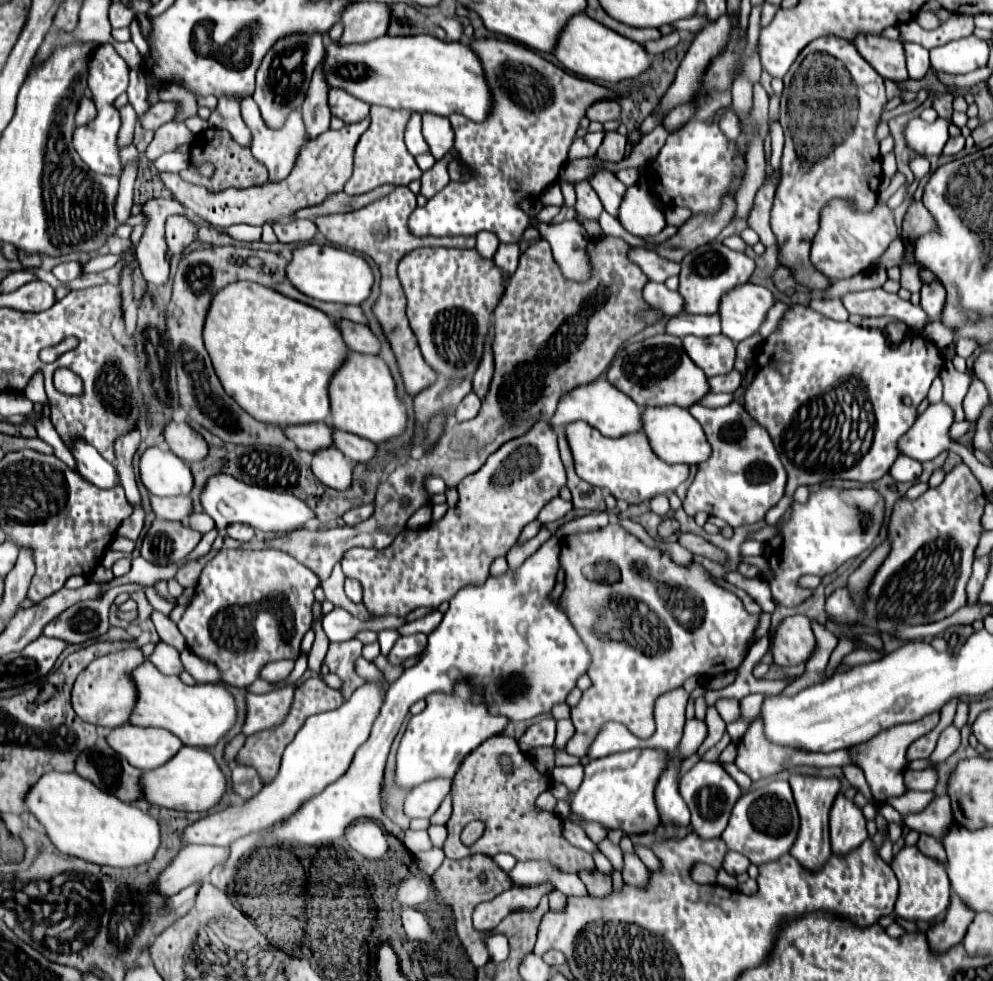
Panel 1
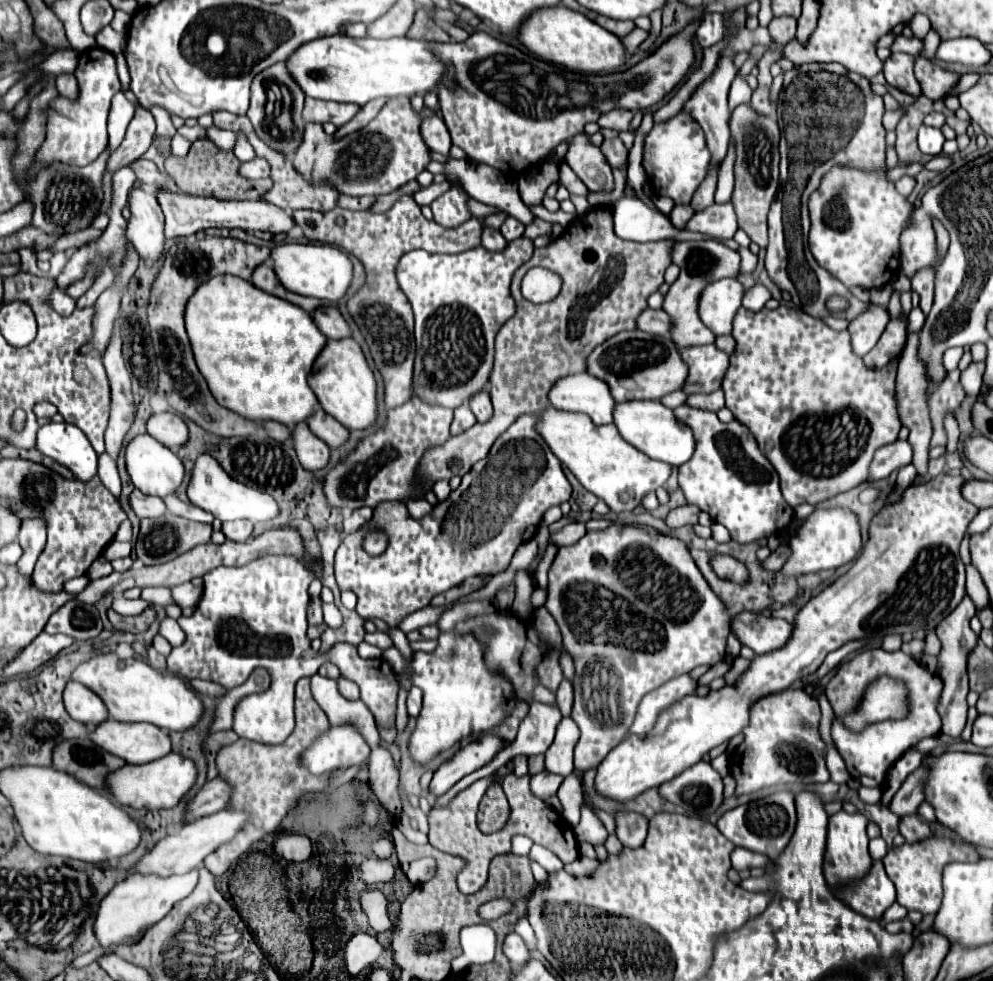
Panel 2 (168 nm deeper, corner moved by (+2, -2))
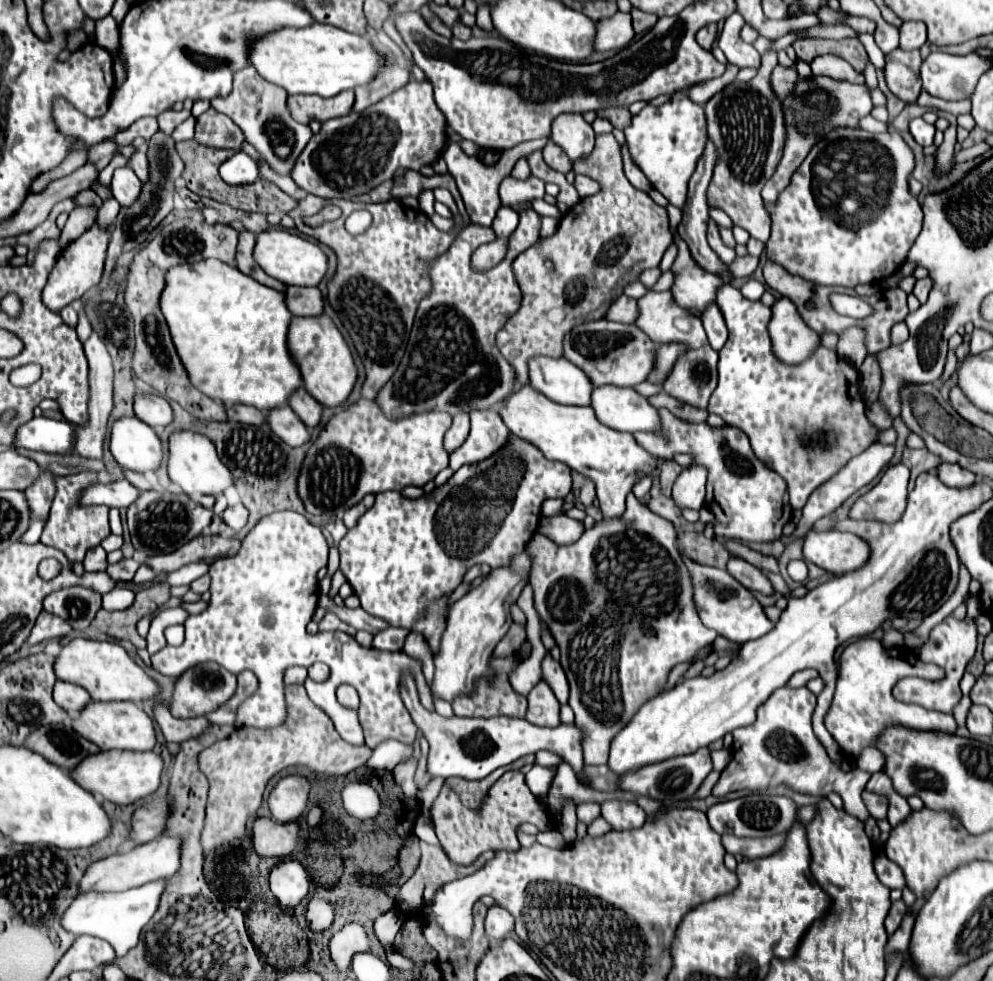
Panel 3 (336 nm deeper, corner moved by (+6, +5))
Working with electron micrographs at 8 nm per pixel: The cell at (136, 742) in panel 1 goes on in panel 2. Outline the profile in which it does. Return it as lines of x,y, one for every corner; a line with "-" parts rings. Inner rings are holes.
108,718
90,732
90,740
128,764
158,760
172,750
168,732
148,722
118,722

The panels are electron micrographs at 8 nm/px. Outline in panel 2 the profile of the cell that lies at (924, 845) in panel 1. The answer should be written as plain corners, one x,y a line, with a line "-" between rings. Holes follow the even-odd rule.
918,814
902,816
900,824
898,824
898,830
900,830
900,834
904,836
906,842
920,842
920,840
924,840
932,834
930,826
924,820
920,820

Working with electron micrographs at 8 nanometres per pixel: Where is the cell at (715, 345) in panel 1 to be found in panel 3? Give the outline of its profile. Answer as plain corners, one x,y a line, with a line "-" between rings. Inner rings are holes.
704,345
700,349
688,349
688,351
684,351
684,355
678,357
678,361
674,363
674,367
668,373
662,387
668,395
678,397
680,401
690,401
690,405
706,407
712,391
716,389
716,381
718,381
716,363
718,363
718,353
710,345

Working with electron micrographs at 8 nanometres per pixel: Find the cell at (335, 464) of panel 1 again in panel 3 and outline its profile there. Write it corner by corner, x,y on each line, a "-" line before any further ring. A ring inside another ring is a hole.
282,405
282,409
274,409
274,413
268,415
268,425
290,447
302,447
304,443
310,441
310,433
306,425
298,419
298,415
288,405

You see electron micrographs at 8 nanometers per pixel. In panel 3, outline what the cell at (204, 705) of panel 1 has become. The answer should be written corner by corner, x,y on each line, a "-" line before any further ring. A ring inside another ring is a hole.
84,637
72,639
56,657
54,671
58,679
84,687
94,701
132,701
160,699
160,685
126,653
124,647
110,641
90,641

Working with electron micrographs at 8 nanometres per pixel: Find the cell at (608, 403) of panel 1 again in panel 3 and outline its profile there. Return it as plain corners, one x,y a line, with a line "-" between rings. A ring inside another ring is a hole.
532,357
530,359
530,385
544,393
548,399
564,405
590,405
592,381
574,363
562,359

